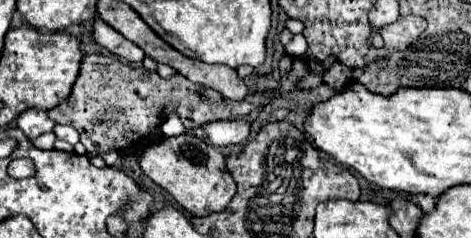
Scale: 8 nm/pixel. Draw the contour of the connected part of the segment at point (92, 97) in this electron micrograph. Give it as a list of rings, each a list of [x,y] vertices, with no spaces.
[[[95,53],[83,57],[81,71],[71,95],[55,109],[51,109],[49,117],[55,123],[75,127],[81,135],[81,143],[91,153],[109,153],[111,149],[129,151],[137,143],[145,141],[147,135],[151,135],[151,131],[157,129],[171,113],[177,113],[189,131],[201,127],[207,121],[243,119],[249,113],[267,105],[271,99],[287,97],[293,89],[299,87],[299,81],[303,77],[315,73],[307,61],[293,55],[283,55],[279,59],[279,71],[281,81],[277,89],[247,93],[243,101],[227,101],[227,97],[215,93],[215,89],[207,89],[205,85],[193,85],[193,81],[187,81],[187,77],[179,73],[163,79],[159,77],[159,73],[145,67],[131,67],[119,57],[105,57]]]

